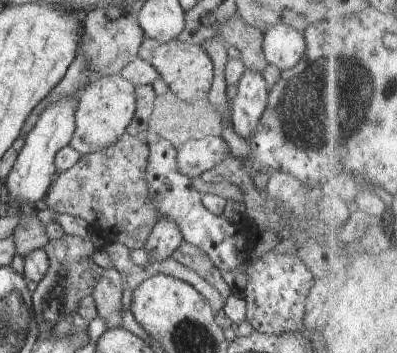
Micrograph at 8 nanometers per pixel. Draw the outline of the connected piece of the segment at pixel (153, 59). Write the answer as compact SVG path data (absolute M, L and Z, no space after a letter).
M145 38L138 51L138 57L152 65L169 89L183 101L195 103L209 95L214 83L213 62L209 54L200 45L186 44L179 40L160 44L158 41Z

